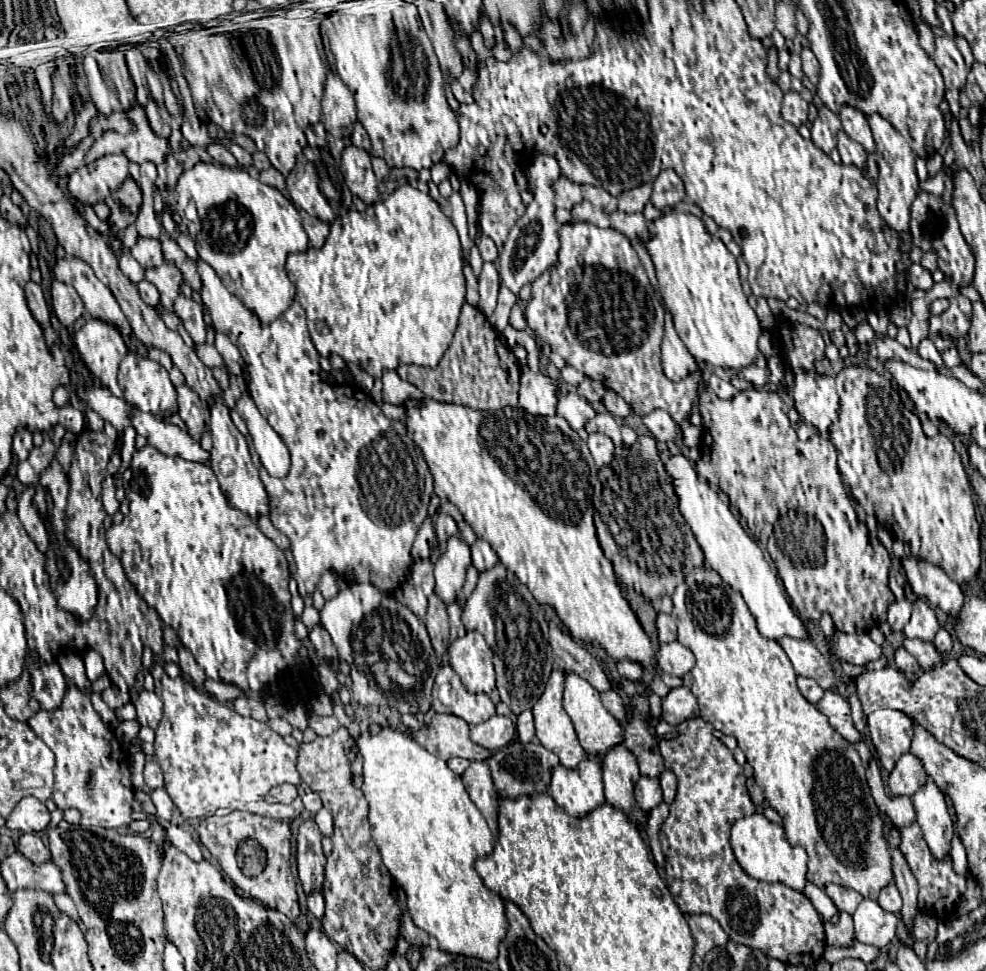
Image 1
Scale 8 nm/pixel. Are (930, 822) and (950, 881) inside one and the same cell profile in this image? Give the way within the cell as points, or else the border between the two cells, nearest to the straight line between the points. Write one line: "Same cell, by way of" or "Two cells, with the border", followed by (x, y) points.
Two cells, with the border (916, 822), (921, 826), (923, 837), (931, 853), (939, 859), (950, 856)

